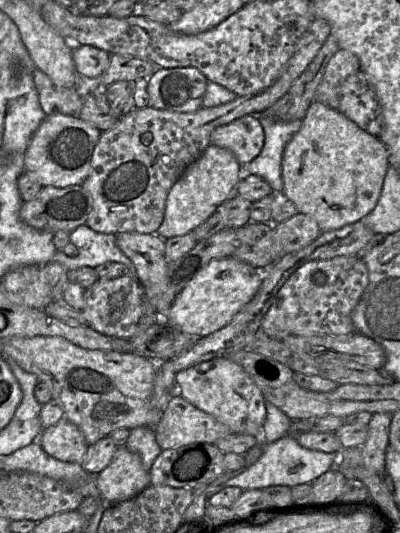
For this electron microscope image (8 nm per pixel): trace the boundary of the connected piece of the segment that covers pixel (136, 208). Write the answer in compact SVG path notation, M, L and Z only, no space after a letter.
M314 18L307 31L300 37L296 49L280 76L267 88L247 96L236 96L233 101L215 106L202 106L194 112L176 112L154 107L133 108L118 120L109 130L101 132L100 139L93 150L90 172L82 187L90 193L92 208L86 225L92 230L104 234L138 232L156 234L161 226L168 193L174 183L182 176L186 168L193 163L210 144L211 133L219 126L229 124L248 114L258 114L273 105L292 86L305 71L331 33L329 23L322 18Z

